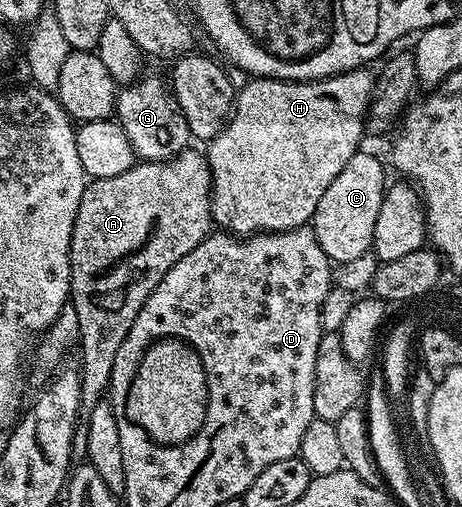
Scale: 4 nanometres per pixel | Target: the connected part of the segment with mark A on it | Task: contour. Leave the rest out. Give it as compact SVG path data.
M194 148L183 150L174 158L169 158L165 162L149 162L146 160L136 161L121 176L109 176L108 178L97 178L88 181L85 192L81 196L81 208L77 208L77 220L73 224L73 240L71 241L71 297L69 299L70 309L77 312L77 324L79 325L79 336L77 339L77 351L79 358L83 363L78 363L77 369L81 375L81 404L79 405L79 421L75 423L73 440L71 441L71 452L76 459L83 460L87 457L89 448L89 436L91 435L91 426L88 424L89 416L99 407L99 403L104 401L105 395L111 388L111 373L113 372L113 360L117 360L117 351L121 349L121 344L125 344L125 336L129 336L129 328L133 328L133 320L137 320L137 312L145 308L145 300L161 284L165 272L181 260L181 256L189 256L201 240L205 240L208 234L212 233L213 219L211 217L211 169L207 163L206 153L199 154Z

